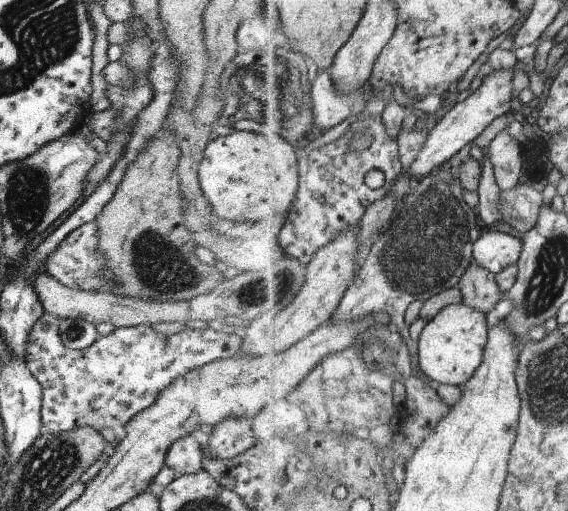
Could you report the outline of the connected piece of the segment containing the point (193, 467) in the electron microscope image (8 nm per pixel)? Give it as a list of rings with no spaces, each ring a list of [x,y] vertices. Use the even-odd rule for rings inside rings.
[[[188,435],[177,439],[167,449],[164,465],[174,471],[174,478],[202,471],[203,451],[194,439]]]

